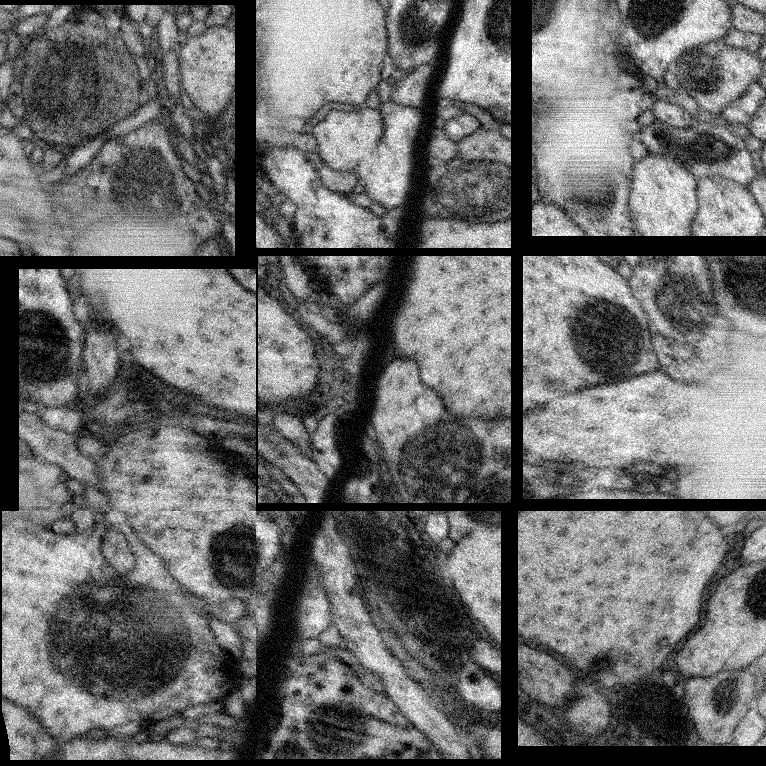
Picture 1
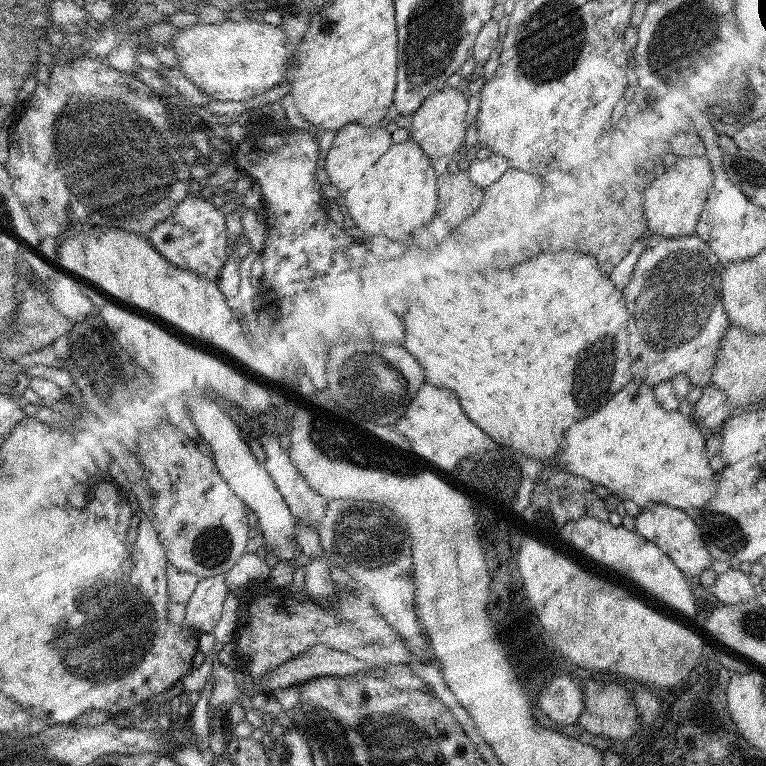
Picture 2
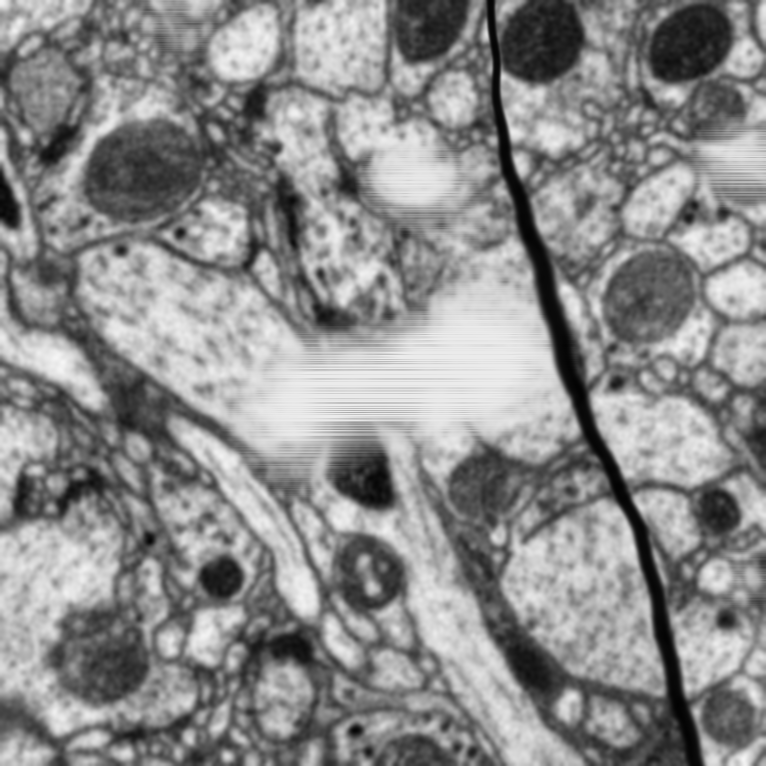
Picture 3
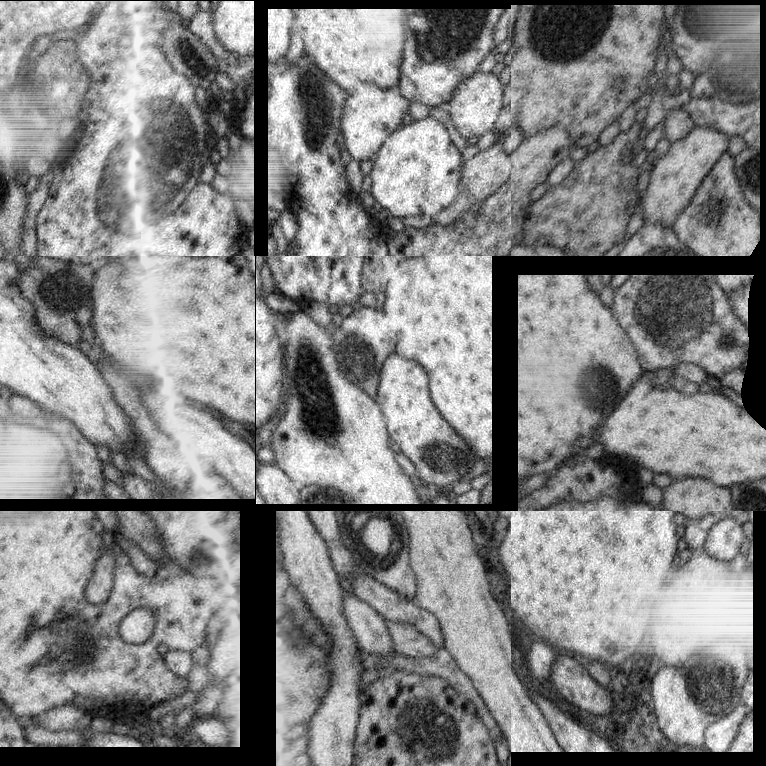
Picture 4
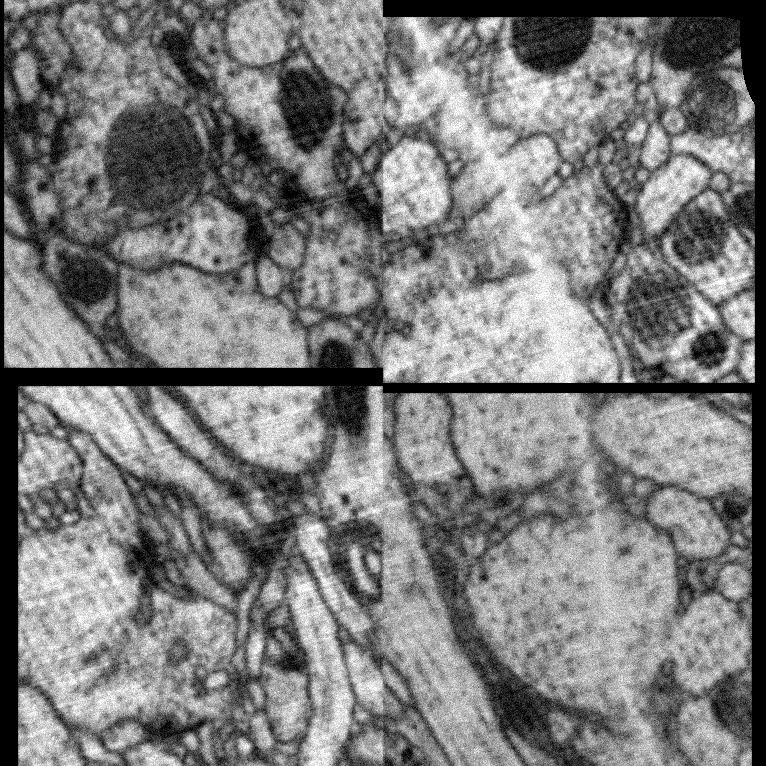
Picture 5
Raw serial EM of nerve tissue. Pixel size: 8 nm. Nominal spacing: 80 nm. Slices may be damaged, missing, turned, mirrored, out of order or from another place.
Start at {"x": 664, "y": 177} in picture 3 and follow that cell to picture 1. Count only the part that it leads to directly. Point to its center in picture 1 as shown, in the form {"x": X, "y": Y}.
{"x": 665, "y": 191}

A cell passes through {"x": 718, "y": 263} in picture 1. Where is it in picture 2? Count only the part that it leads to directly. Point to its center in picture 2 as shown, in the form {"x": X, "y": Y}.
{"x": 761, "y": 292}

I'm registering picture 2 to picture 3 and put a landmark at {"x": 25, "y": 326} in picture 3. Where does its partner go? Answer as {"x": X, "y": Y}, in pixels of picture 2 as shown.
{"x": 46, "y": 325}

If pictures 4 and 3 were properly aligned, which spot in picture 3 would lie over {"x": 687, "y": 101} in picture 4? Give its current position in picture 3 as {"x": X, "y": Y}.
{"x": 661, "y": 134}

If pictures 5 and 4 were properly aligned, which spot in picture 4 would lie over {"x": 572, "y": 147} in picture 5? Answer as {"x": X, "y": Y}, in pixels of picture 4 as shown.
{"x": 586, "y": 132}

